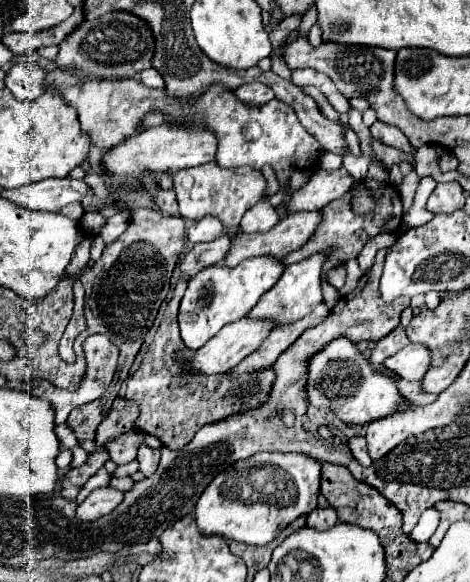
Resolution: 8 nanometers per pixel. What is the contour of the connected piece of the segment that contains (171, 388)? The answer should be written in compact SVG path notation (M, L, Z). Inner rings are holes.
M181 276L173 293L173 299L167 305L167 313L161 319L161 325L155 333L153 343L149 345L141 367L129 377L127 387L125 387L125 399L131 399L139 405L139 419L135 421L135 429L155 435L163 447L169 449L183 449L197 433L207 423L215 423L219 419L225 419L229 415L235 415L239 411L255 409L261 403L267 401L271 385L275 381L273 369L263 369L255 373L245 373L233 379L229 373L223 375L197 375L189 377L185 385L177 387L177 381L181 373L185 373L189 359L193 355L191 349L185 347L179 335L177 327L177 309L179 301L183 297L183 292L187 288L187 277Z

